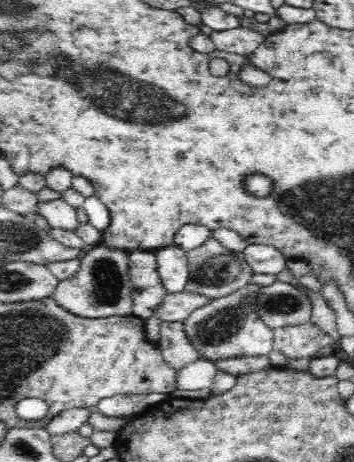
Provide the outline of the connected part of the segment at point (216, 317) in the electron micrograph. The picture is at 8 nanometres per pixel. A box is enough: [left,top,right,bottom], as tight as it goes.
[183,284,274,360]

